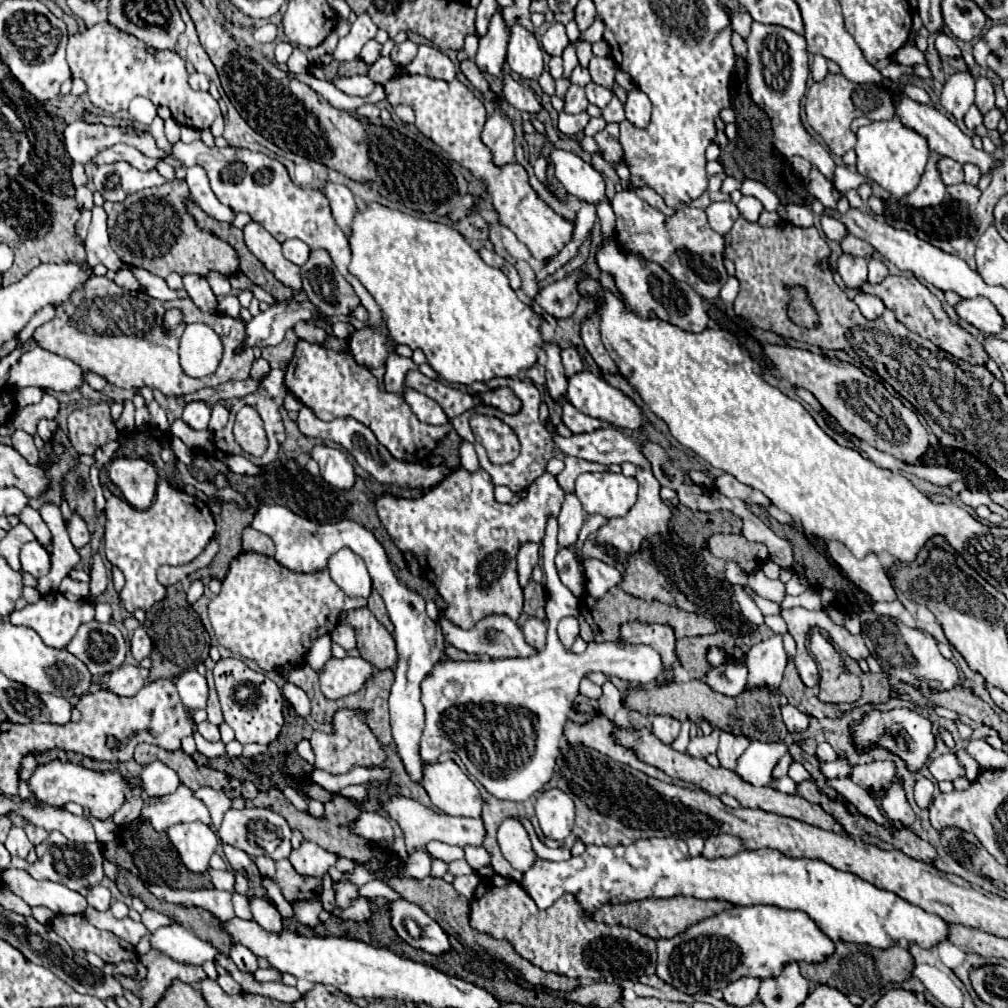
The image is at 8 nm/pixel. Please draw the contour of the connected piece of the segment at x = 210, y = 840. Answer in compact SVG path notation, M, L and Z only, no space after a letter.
M203 822L175 824L167 830L171 844L181 856L181 862L195 874L203 874L209 870L209 858L217 850L215 832Z

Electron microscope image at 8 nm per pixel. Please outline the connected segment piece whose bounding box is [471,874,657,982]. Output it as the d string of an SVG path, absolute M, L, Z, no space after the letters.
M493 874L483 878L471 900L471 926L495 938L507 938L513 948L545 972L569 978L593 978L613 982L615 978L639 978L655 974L655 940L631 928L597 924L585 920L573 896L561 896L547 910L539 910L519 882Z

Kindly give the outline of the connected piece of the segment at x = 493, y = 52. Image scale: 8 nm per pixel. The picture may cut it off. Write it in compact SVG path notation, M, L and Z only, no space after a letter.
M497 12L489 24L489 32L479 38L479 50L475 56L475 64L481 72L491 76L501 76L505 68L505 52L507 52L507 36L505 36L505 22Z

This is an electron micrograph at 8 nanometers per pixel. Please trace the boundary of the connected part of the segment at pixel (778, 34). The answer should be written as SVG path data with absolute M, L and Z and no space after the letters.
M753 22L751 34L747 38L747 48L749 48L749 54L747 54L749 92L753 102L761 110L765 110L767 116L771 118L771 126L775 132L773 136L775 152L783 158L801 156L809 160L833 184L835 162L831 154L817 140L811 138L811 134L803 128L799 118L799 106L805 94L807 76L809 76L809 68L807 68L809 52L807 52L805 38L783 26L767 26L767 24Z

